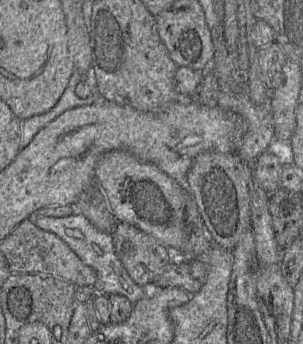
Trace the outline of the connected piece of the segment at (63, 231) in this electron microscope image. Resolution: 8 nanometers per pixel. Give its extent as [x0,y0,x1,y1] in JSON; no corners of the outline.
[28,213,145,305]

